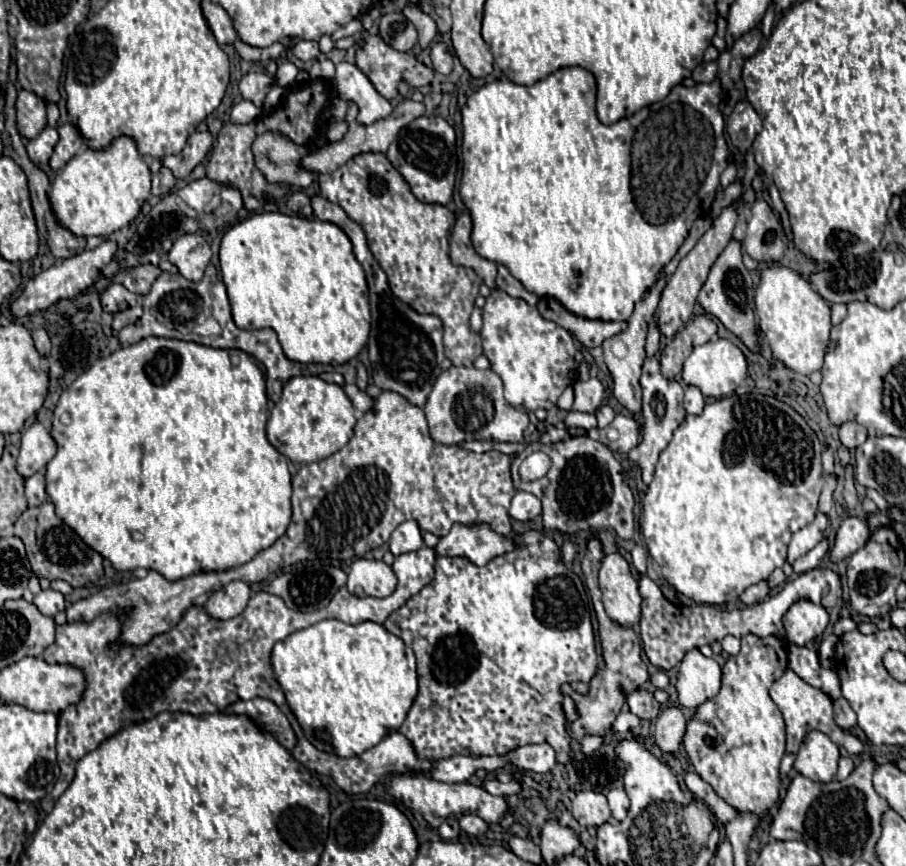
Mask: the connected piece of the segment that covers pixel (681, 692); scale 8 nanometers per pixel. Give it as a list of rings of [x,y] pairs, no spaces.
[[[698,649],[688,651],[678,667],[676,691],[682,707],[696,709],[720,691],[720,665],[704,657]]]

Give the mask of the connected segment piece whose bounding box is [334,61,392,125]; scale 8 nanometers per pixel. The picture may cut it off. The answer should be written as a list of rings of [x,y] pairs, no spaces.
[[[338,63],[336,65],[336,75],[334,75],[334,85],[336,85],[336,95],[344,101],[352,101],[358,105],[358,123],[374,123],[378,119],[384,119],[390,115],[392,105],[388,99],[384,99],[370,79],[352,63]]]

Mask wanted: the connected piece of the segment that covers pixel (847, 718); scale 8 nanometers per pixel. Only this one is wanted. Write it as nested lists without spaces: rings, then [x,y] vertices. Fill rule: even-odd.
[[[842,697],[834,701],[834,721],[842,731],[848,731],[856,725],[856,715]]]

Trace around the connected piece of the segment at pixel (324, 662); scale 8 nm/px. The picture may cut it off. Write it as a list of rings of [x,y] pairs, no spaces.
[[[324,619],[316,625],[296,631],[274,645],[272,667],[278,683],[284,689],[290,709],[304,729],[306,739],[320,751],[334,753],[338,757],[360,755],[362,751],[378,745],[390,731],[400,729],[418,693],[413,651],[404,645],[400,637],[388,633],[374,621],[348,625],[338,619]]]

